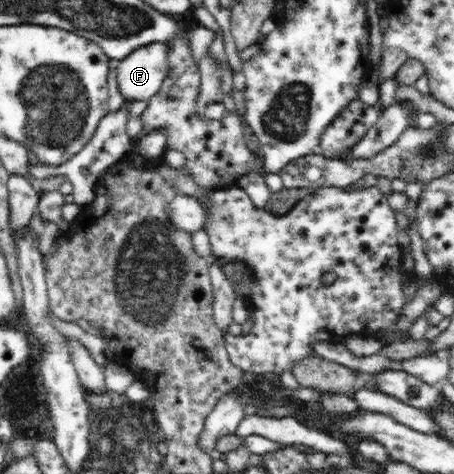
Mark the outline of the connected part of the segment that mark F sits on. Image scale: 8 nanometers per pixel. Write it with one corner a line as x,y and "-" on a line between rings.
151,43
119,61
116,79
125,100
149,100
159,91
169,71
169,49
166,43

